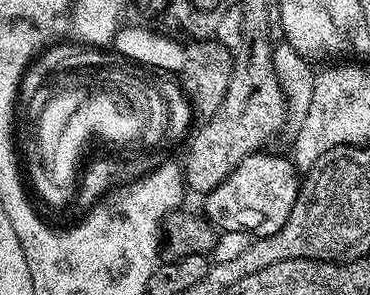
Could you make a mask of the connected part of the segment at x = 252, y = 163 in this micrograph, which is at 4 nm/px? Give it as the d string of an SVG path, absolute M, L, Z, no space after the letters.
M259 152L250 154L216 188L201 199L201 213L207 222L219 231L242 232L254 238L272 236L284 228L300 185L300 174L289 157Z

